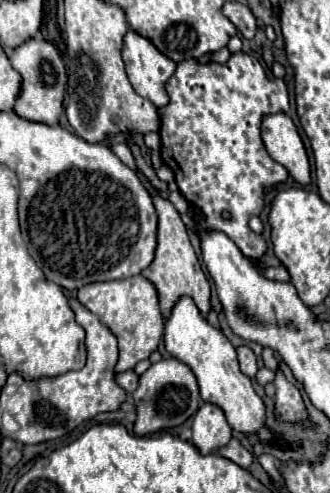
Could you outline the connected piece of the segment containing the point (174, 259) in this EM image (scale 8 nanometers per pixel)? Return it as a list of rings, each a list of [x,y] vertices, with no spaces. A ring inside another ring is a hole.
[[[155,188],[149,190],[151,198],[153,198],[153,204],[155,204],[155,210],[157,210],[157,248],[155,248],[155,260],[151,262],[151,266],[147,266],[143,270],[143,276],[147,280],[153,282],[153,286],[157,288],[157,294],[159,294],[159,306],[161,306],[161,312],[163,312],[163,318],[169,316],[173,304],[181,298],[181,296],[191,296],[197,304],[197,308],[207,314],[209,312],[209,294],[211,294],[211,288],[209,288],[209,280],[207,276],[203,274],[203,268],[199,264],[199,258],[189,242],[189,236],[187,236],[187,230],[185,230],[185,224],[179,216],[179,212],[175,210],[175,206],[163,198]]]

